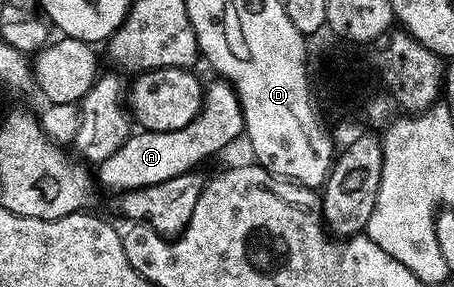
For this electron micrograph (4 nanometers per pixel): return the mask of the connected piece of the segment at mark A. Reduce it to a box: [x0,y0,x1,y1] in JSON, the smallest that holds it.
[97,79,243,195]

